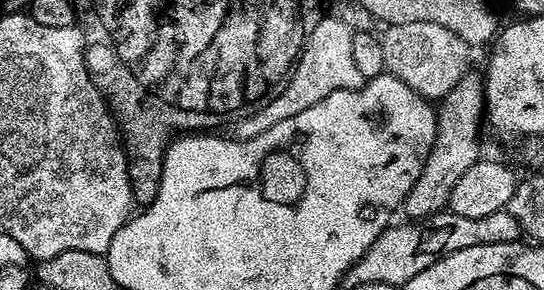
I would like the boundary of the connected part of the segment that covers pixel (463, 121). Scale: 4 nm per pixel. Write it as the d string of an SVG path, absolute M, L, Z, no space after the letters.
M469 73L464 75L462 81L458 81L458 85L454 85L454 89L450 89L450 93L446 93L443 99L439 100L436 107L436 143L432 147L431 153L428 154L427 159L424 160L424 168L414 185L414 189L410 189L410 193L404 198L402 215L405 215L403 217L405 220L426 220L431 215L443 212L447 208L450 193L454 189L454 185L458 185L462 173L466 173L466 169L470 169L470 165L474 165L476 160L481 158L480 123L482 127L482 120L485 115L484 80L479 74Z

